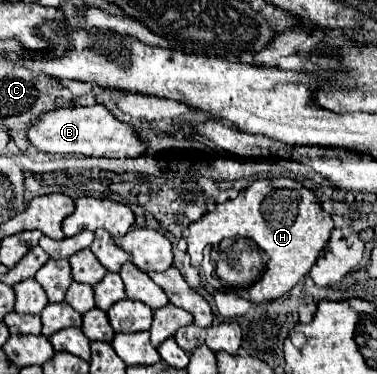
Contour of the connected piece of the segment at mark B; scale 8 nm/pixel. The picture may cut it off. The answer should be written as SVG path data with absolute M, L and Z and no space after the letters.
M103 104L93 106L75 106L75 108L59 108L41 114L27 130L29 142L41 150L51 154L83 154L83 156L96 158L135 158L145 150L143 140L137 132L119 122Z

